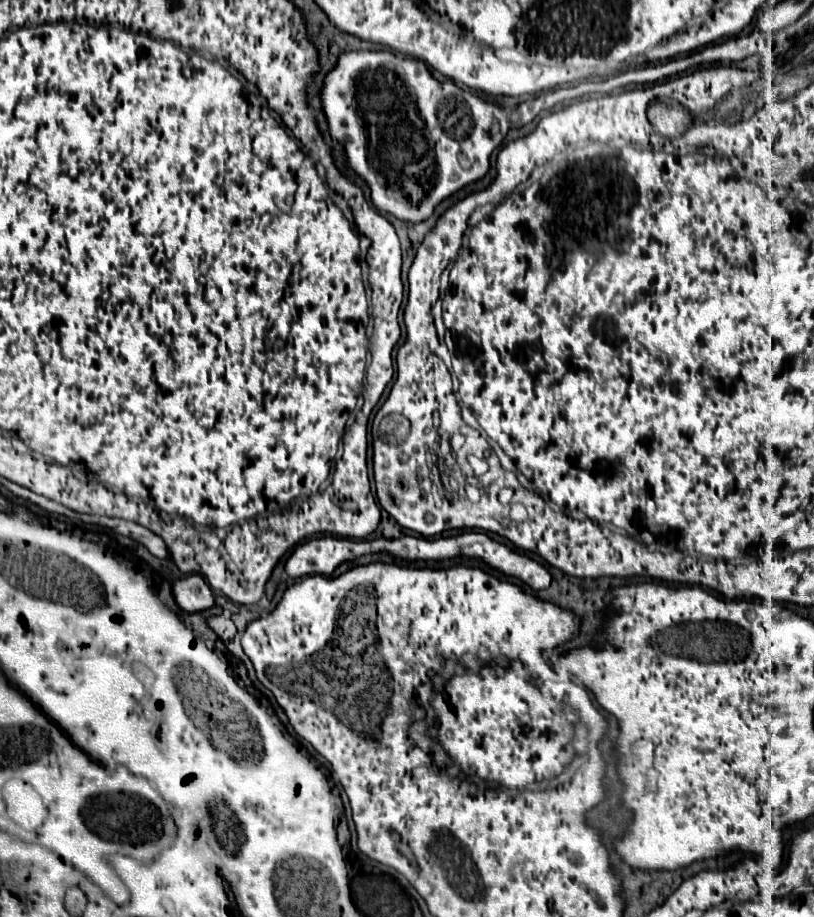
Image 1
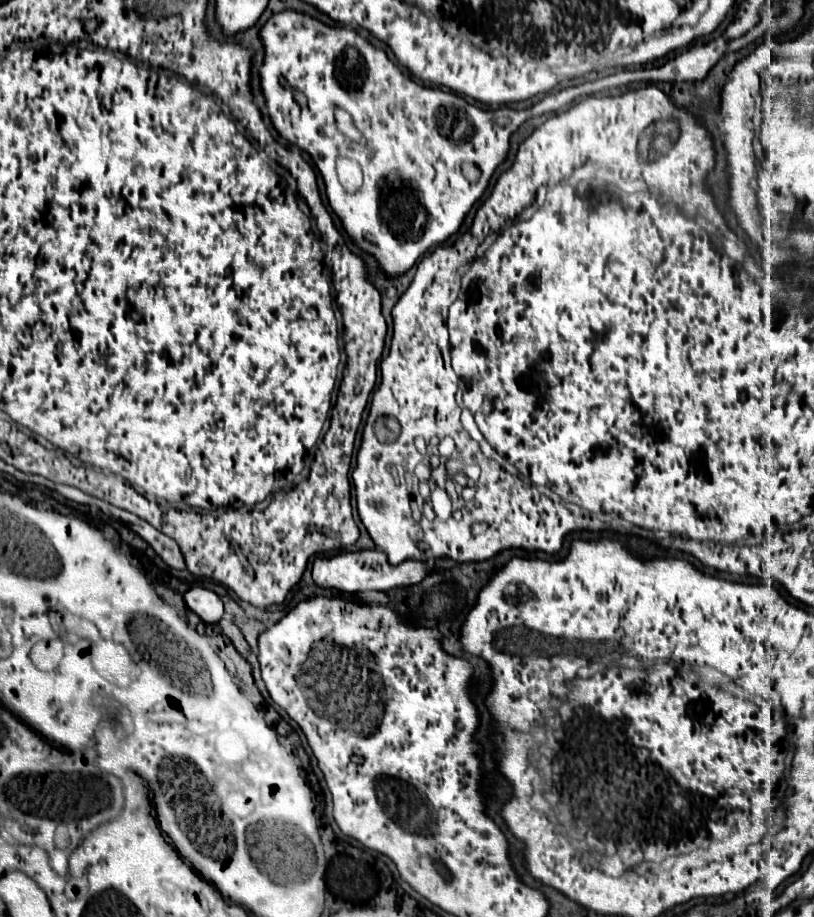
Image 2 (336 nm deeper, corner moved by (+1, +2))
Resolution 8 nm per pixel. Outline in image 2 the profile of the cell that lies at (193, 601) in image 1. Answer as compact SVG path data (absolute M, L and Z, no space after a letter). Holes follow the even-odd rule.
M194 586L184 594L186 606L196 612L206 624L218 624L218 620L224 614L224 606L218 594L212 590L206 590L202 586Z

